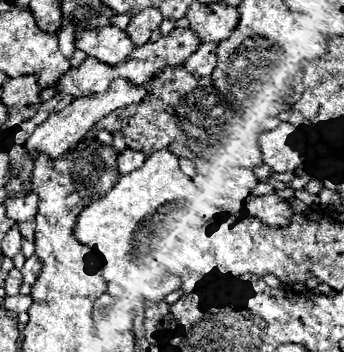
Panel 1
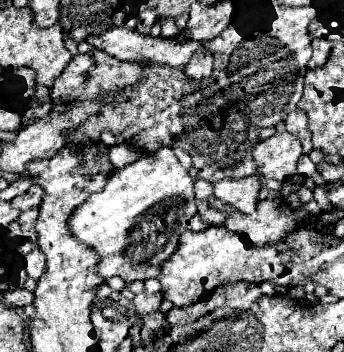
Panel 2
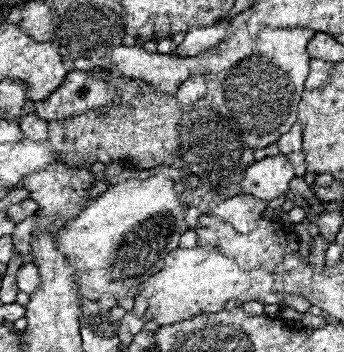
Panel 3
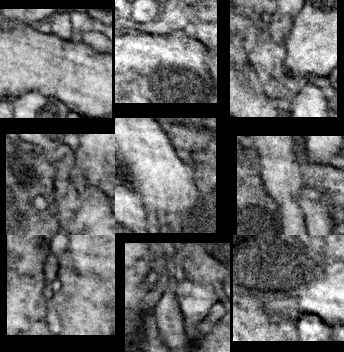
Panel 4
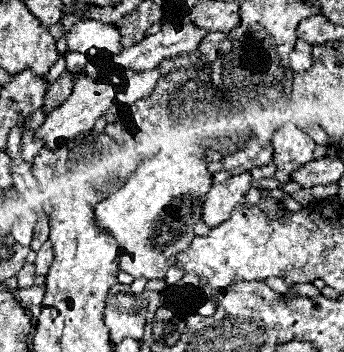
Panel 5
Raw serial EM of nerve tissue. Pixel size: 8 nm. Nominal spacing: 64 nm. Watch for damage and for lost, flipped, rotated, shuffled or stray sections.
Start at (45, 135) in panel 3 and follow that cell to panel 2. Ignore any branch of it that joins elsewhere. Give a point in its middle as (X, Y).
(39, 109)

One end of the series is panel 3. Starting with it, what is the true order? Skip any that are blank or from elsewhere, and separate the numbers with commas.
3, 2, 1, 5, 4

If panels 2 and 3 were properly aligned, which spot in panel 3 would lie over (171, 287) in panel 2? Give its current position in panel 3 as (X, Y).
(162, 304)

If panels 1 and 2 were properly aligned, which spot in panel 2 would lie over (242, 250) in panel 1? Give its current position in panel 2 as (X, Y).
(239, 256)

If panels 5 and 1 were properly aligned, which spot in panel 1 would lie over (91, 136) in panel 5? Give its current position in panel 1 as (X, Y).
(97, 139)

